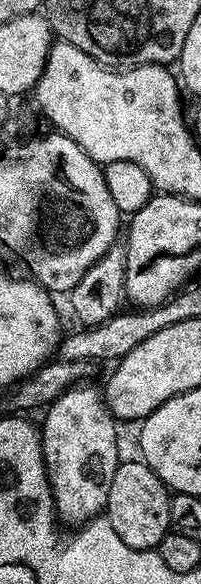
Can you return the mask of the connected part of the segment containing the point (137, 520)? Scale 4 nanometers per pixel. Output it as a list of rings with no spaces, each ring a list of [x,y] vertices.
[[[121,460],[118,471],[114,471],[114,483],[110,483],[106,516],[118,539],[131,549],[156,549],[160,540],[170,532],[170,503],[172,498],[167,485],[154,475],[143,460]]]

